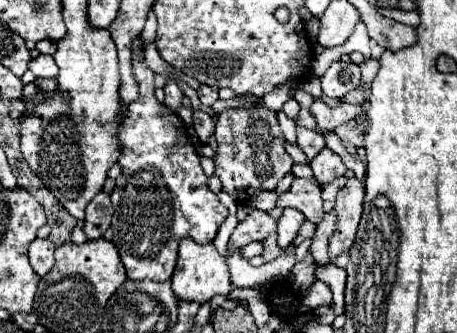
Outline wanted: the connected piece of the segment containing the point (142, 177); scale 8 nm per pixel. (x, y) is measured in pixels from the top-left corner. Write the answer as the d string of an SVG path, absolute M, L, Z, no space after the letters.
M141 41L133 43L133 73L139 83L139 99L133 101L127 111L123 113L123 121L119 125L119 141L121 141L121 157L119 165L123 173L115 181L115 189L111 193L111 201L115 207L115 221L113 227L113 243L119 249L121 261L127 269L127 277L133 281L151 279L163 281L171 279L177 261L179 241L189 237L197 243L213 243L219 225L227 217L227 207L223 207L213 191L207 187L207 177L199 165L199 155L189 141L189 133L185 135L185 125L175 111L159 103L153 95L153 71L141 57Z

